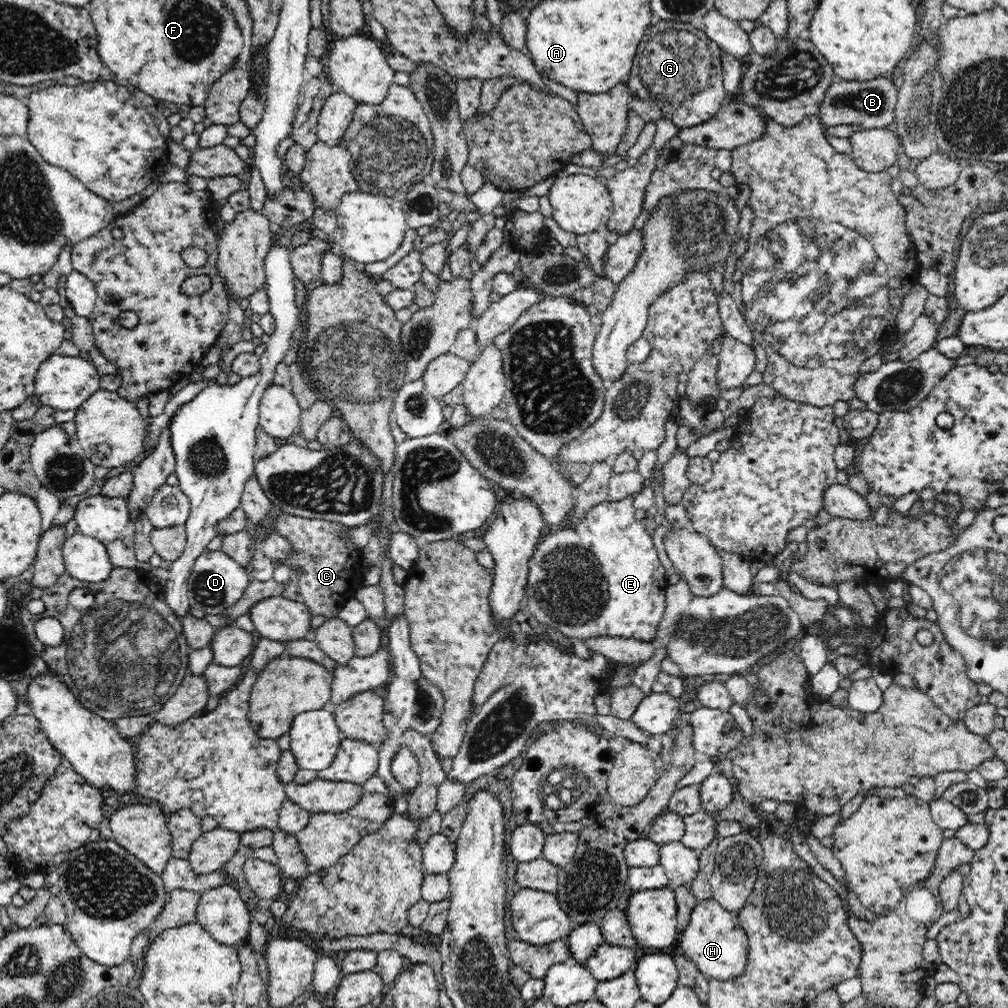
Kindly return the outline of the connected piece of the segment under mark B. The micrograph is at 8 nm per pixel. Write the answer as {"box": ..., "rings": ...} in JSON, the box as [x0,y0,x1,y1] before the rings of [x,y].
{"box":[819,76,897,130],"rings":[[[880,76],[866,82],[835,79],[819,102],[819,114],[825,130],[841,124],[858,124],[866,130],[893,127],[897,92],[891,77]]]}

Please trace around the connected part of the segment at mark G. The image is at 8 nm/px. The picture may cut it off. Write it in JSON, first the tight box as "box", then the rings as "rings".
{"box":[624,19,728,128],"rings":[[[662,19],[658,23],[646,27],[624,83],[636,100],[648,100],[656,103],[665,116],[678,128],[699,125],[712,118],[727,102],[728,94],[722,78],[722,54],[724,52],[725,50],[708,37],[702,28],[696,28],[689,22]]]}

